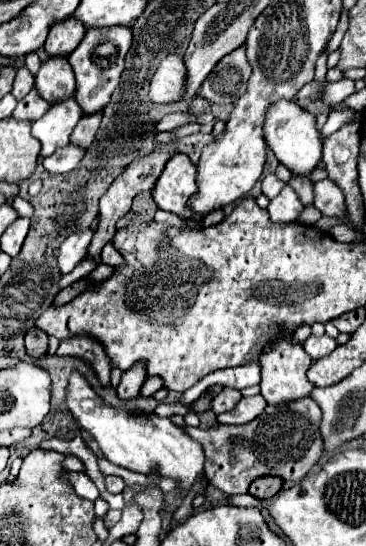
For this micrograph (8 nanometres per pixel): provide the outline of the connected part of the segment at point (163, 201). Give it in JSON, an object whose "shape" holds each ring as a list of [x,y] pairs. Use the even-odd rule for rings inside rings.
{"shape":[[[182,154],[172,156],[162,172],[162,176],[158,178],[158,184],[152,190],[152,196],[158,204],[158,208],[172,212],[176,216],[180,216],[186,222],[202,222],[202,216],[194,216],[194,212],[190,210],[188,202],[190,196],[194,196],[198,192],[196,186],[196,166],[190,164],[190,160]]]}

